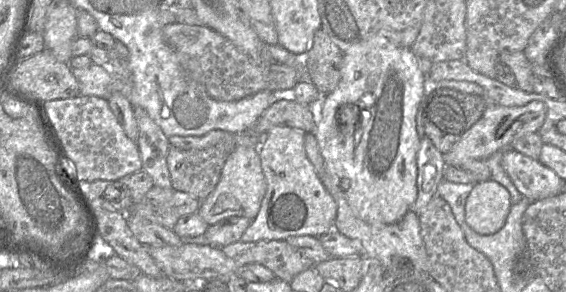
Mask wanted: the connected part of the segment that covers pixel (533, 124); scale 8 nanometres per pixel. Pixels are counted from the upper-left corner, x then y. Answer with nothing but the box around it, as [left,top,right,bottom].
[443,101,546,167]

